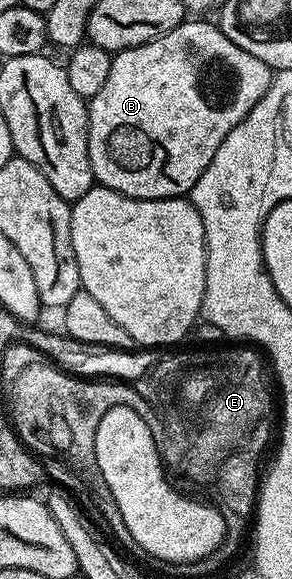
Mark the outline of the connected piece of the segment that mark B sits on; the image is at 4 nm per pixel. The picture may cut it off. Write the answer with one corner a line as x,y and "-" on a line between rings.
187,19
181,25
177,25
172,31
168,31
162,37
152,39
140,47
131,49
122,49
120,52
113,54
112,67
108,70
108,80
104,82
104,87
96,96
89,98
88,112
90,122
88,123
88,159
92,163
94,180
101,188
111,189
117,193
123,193
126,197
135,197
141,201
159,201
165,197
185,198
196,187
196,179
204,175
208,163
212,163
212,155
216,155
216,150
220,148
220,143
260,103
260,99
268,91
272,80
272,70
270,66
264,64
256,55
248,55
228,35
222,33
217,24
209,25
206,19

